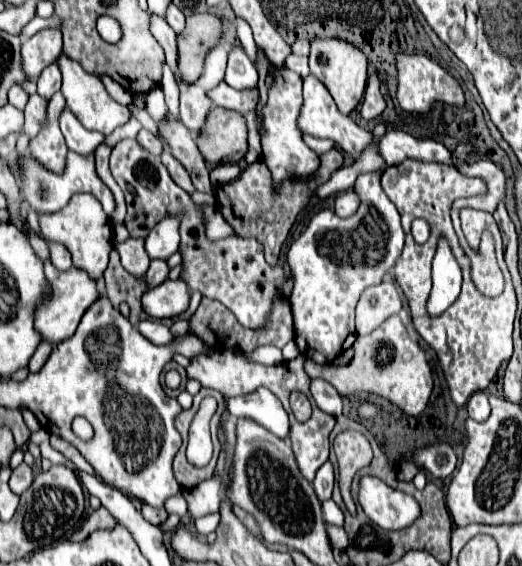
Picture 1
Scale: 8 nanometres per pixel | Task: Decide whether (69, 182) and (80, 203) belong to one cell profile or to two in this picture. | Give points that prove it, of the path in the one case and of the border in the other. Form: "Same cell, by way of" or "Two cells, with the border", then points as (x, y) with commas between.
Two cells, with the border (39, 215), (61, 211), (61, 208), (64, 208), (75, 194), (89, 193), (101, 203), (105, 214), (109, 216)

